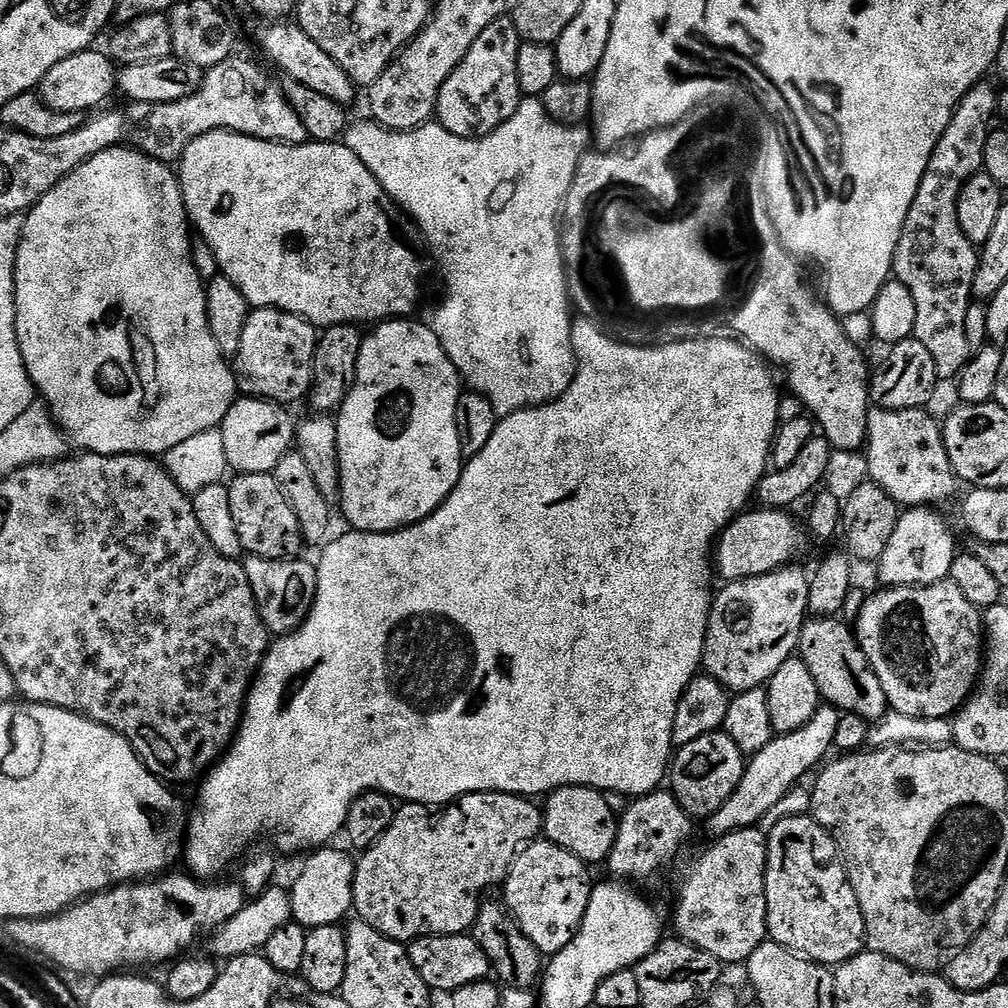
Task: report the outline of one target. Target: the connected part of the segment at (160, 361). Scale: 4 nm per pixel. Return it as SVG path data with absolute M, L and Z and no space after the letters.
M127 146L111 148L102 154L94 154L89 160L82 162L82 166L78 166L70 175L62 178L62 182L58 182L58 186L51 188L24 216L24 229L16 255L16 333L18 334L18 346L22 350L22 362L26 362L26 370L30 374L32 384L36 387L39 399L48 405L48 408L52 411L53 420L56 421L65 437L75 447L76 444L80 447L77 449L83 450L85 453L93 452L99 456L151 456L160 458L163 457L165 452L174 450L174 446L186 442L186 438L194 438L194 434L202 434L211 428L219 428L224 423L226 414L230 411L232 405L236 403L238 389L233 365L230 363L229 357L224 356L222 350L218 350L218 342L214 342L214 334L210 334L210 322L206 314L206 294L204 293L206 281L200 277L194 266L194 258L192 257L193 239L188 211L184 205L184 195L180 189L179 175L161 160L150 158L146 153L137 152L136 149Z

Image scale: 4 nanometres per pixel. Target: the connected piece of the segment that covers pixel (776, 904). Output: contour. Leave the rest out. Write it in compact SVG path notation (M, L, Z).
M810 814L782 818L772 832L767 833L768 865L764 875L766 906L768 907L768 934L771 943L789 948L797 956L815 964L839 966L865 951L864 919L858 898L844 871L844 861L836 848L834 838Z

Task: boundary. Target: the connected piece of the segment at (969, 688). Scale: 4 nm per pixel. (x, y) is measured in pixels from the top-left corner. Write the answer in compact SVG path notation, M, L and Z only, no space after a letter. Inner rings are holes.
M951 579L943 580L937 584L931 584L925 588L890 588L885 587L884 592L876 592L872 597L865 599L861 606L860 615L854 621L854 631L856 641L862 646L874 674L878 674L878 682L882 682L882 690L886 690L886 698L891 711L901 712L903 716L913 716L914 718L938 718L943 720L951 717L960 711L968 702L972 695L984 666L986 655L986 633L982 619L981 609L973 606L967 598L962 595L962 590L954 586Z

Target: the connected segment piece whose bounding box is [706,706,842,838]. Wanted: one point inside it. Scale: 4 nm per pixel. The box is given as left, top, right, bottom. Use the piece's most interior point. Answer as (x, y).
(772, 772)

